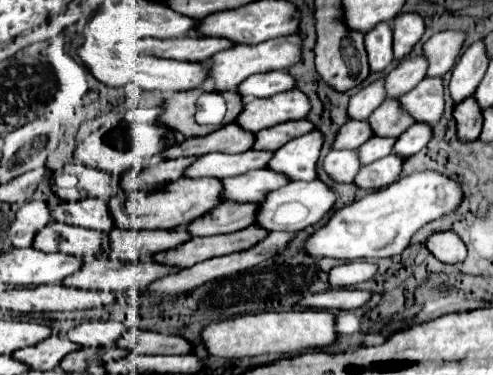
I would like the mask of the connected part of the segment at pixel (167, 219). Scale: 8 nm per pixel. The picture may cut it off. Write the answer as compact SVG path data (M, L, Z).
M180 178L158 192L120 192L110 200L110 214L118 228L128 230L158 230L158 228L186 228L190 220L204 216L210 208L222 202L222 180L218 178Z

